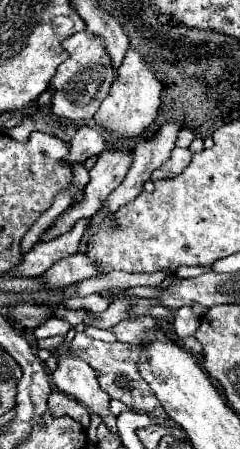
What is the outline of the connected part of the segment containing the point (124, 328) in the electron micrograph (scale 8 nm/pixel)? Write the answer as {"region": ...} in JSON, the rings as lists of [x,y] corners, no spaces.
{"region":[[[135,317],[135,319],[125,319],[119,321],[111,331],[117,337],[117,341],[127,341],[127,343],[139,343],[143,337],[145,329],[153,329],[157,321],[153,317]]]}

